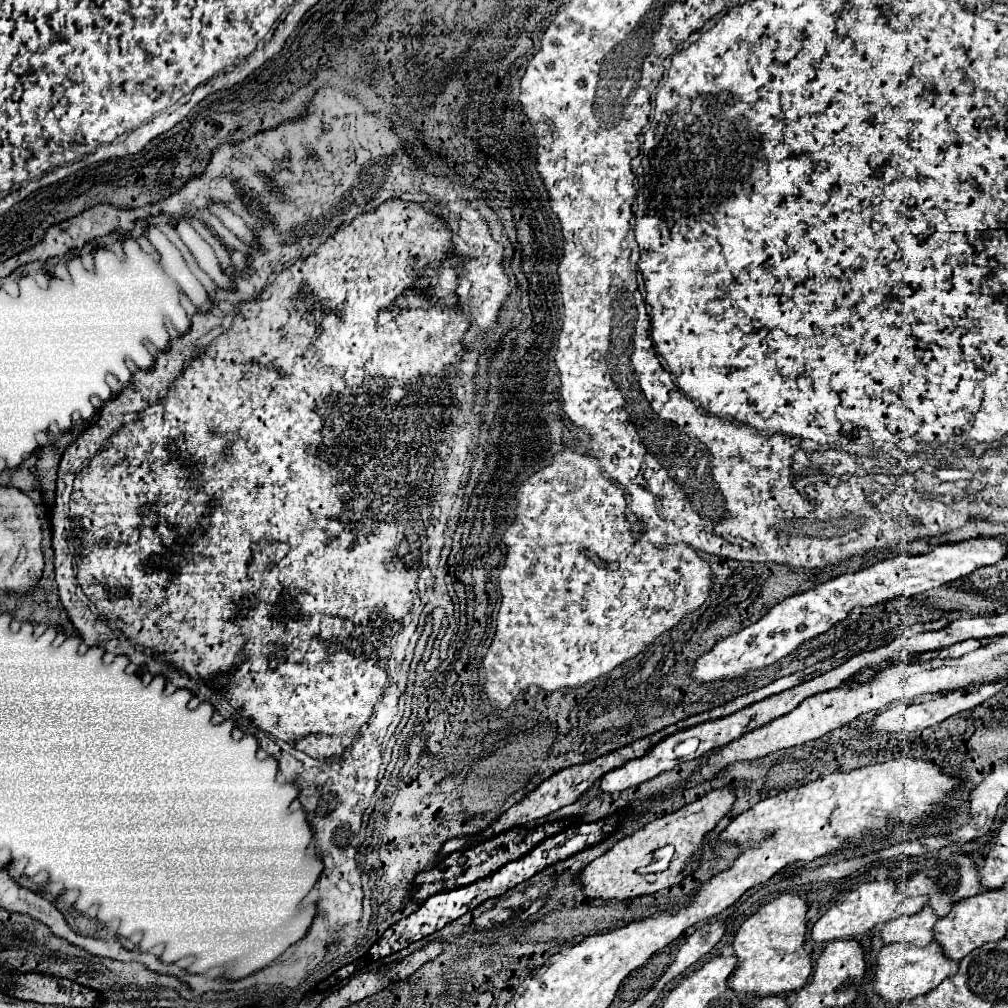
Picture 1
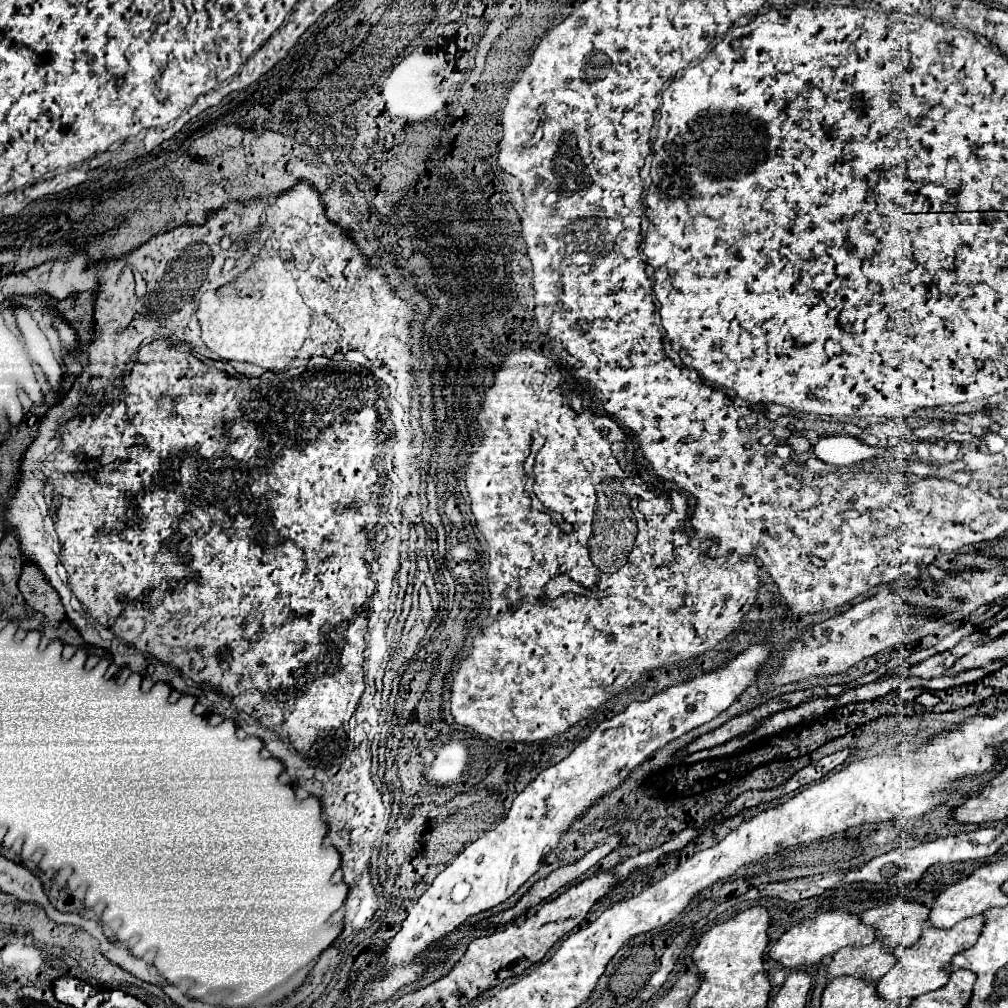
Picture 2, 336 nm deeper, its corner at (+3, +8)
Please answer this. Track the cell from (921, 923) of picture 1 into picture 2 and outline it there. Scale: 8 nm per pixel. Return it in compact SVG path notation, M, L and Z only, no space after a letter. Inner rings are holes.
M875 940L865 948L843 948L833 956L827 968L827 982L839 976L853 976L877 982L885 972L891 970L893 964L895 954L885 952L879 940Z

